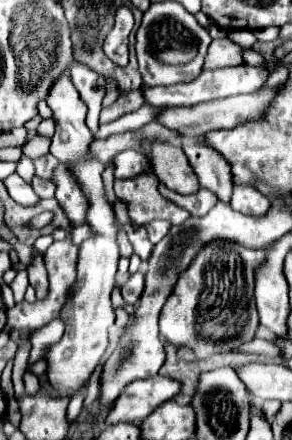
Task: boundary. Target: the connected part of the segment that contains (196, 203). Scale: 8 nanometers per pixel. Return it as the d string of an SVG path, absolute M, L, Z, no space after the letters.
M159 183L158 189L163 197L167 197L175 205L187 209L193 217L203 217L217 203L217 197L213 195L213 192L202 187L193 195L181 195L175 191L171 191L171 189L165 187L165 183Z

